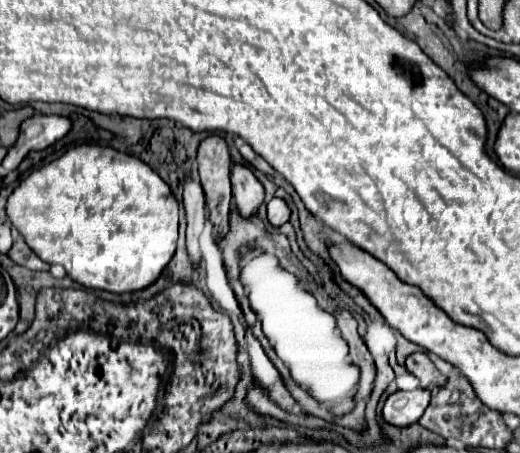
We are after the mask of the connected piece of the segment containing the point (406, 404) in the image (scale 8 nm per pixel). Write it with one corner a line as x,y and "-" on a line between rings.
416,388
416,390
398,390
396,394
390,394
384,404
384,420
394,426
408,426
416,422
426,406
430,402
430,390
428,388

